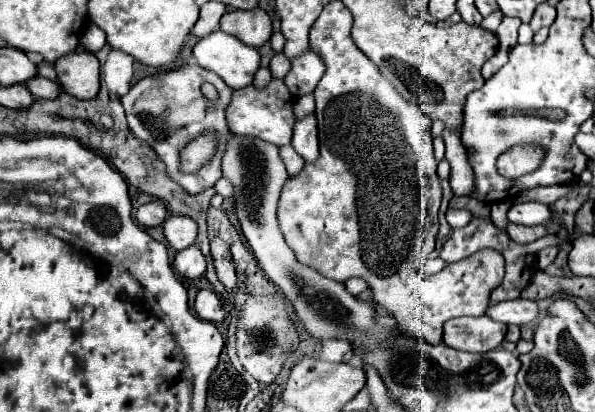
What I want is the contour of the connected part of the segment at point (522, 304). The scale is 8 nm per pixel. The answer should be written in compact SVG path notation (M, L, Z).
M517 298L517 300L509 300L509 302L499 302L499 304L493 304L489 310L487 310L487 316L497 320L497 322L503 322L503 324L527 324L531 320L537 318L537 302L533 300L525 300L525 298Z

